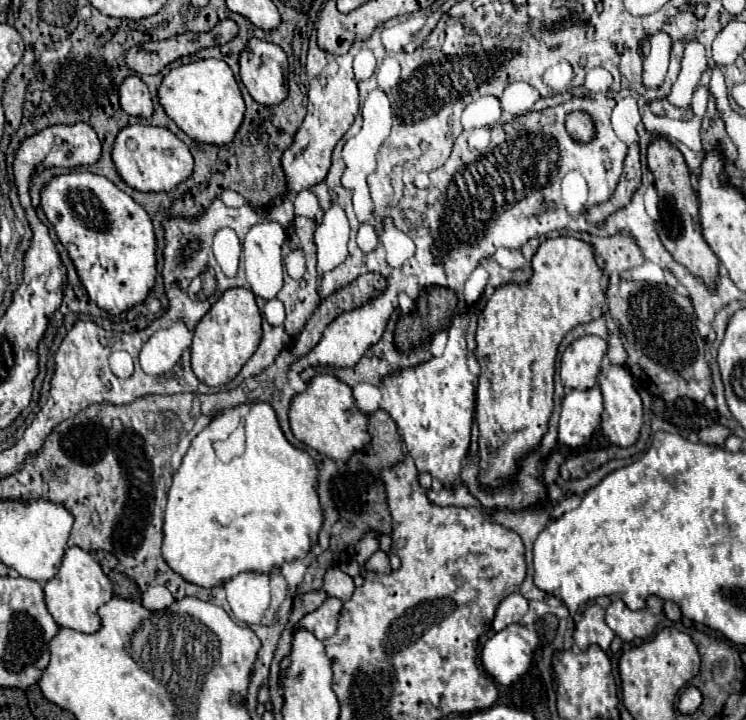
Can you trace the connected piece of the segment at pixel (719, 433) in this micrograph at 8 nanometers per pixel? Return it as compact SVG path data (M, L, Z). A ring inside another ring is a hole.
M714 425L714 427L706 427L698 433L698 437L702 439L702 443L708 445L724 445L724 439L730 435L730 429L722 427L722 425Z

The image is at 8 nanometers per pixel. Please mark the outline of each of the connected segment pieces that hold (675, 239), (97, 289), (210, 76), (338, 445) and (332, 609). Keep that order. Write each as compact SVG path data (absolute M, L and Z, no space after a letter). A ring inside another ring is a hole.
M656 137L648 147L648 169L654 175L654 187L660 197L660 223L656 223L660 241L670 251L670 255L684 265L694 277L700 277L704 285L710 289L716 287L718 281L718 257L708 249L708 243L704 241L700 233L700 215L698 215L698 197L692 191L690 185L690 171L686 167L686 161L682 153L668 143L664 137Z
M72 171L44 187L42 207L72 257L84 289L100 309L120 315L144 303L156 279L156 235L140 203L102 175Z
M202 59L196 63L170 69L164 77L160 91L160 103L166 115L196 143L228 145L244 119L244 99L234 79L232 69L222 59Z
M316 375L308 383L308 389L292 399L290 425L298 441L340 463L346 463L358 449L370 443L368 417L356 407L352 389L334 375Z
M328 597L316 611L304 615L296 625L296 627L304 627L306 631L314 633L318 639L326 639L330 635L334 635L336 631L336 623L338 623L338 617L340 617L340 611L342 611L342 601L336 599L336 597Z

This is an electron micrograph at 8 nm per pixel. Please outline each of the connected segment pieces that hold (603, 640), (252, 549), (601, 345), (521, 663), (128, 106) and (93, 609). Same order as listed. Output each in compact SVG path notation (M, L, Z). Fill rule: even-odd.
M596 603L588 605L574 631L574 643L578 645L578 649L586 651L590 645L598 645L602 651L608 651L612 639L614 633L604 623L604 609Z
M244 403L244 405L238 405L238 407L230 407L226 411L222 411L220 417L214 417L208 427L204 427L190 443L190 449L186 453L186 457L182 459L182 465L180 469L174 473L174 479L172 479L172 485L170 485L170 491L168 491L168 503L166 503L166 509L164 509L164 541L162 541L162 557L164 561L168 563L168 567L178 573L184 581L188 583L194 583L194 585L200 585L200 587L206 587L206 589L212 589L212 587L218 587L226 581L230 581L232 577L236 577L238 573L242 571L250 571L250 573L264 573L264 575L270 575L274 569L280 569L280 565L288 563L288 561L294 561L294 559L304 559L304 555L312 549L312 545L318 541L318 533L322 529L322 523L324 523L324 509L322 509L322 503L320 503L320 497L318 497L318 469L314 465L314 461L310 459L310 455L306 451L300 451L296 447L292 447L282 429L280 429L280 423L276 419L276 413L274 409L268 405L268 403ZM244 421L244 451L240 457L234 457L232 463L222 463L214 451L214 443L216 441L224 441L230 437L230 433L236 429L236 425L240 425Z
M596 335L580 337L572 345L568 345L560 361L562 385L580 391L594 387L606 351L608 343Z
M510 625L486 641L482 665L494 681L510 685L530 669L538 643L540 639L534 629Z
M136 75L126 77L122 81L122 85L120 85L120 105L132 117L148 119L152 115L152 111L154 111L150 91L142 83L142 79L136 77Z
M80 547L66 549L58 575L44 585L44 595L48 611L54 617L54 621L60 627L68 627L80 633L96 633L96 629L100 629L98 609L100 605L108 603L114 597L112 583L104 575L102 567L94 561L94 557L88 551Z

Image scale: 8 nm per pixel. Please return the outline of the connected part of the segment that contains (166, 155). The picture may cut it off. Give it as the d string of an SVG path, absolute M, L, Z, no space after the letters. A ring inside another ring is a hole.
M142 123L128 125L120 131L120 135L114 141L112 159L120 177L132 189L144 193L170 191L176 185L180 185L180 181L186 181L194 169L194 159L186 143L182 143L174 133L170 133L164 127L152 127Z

